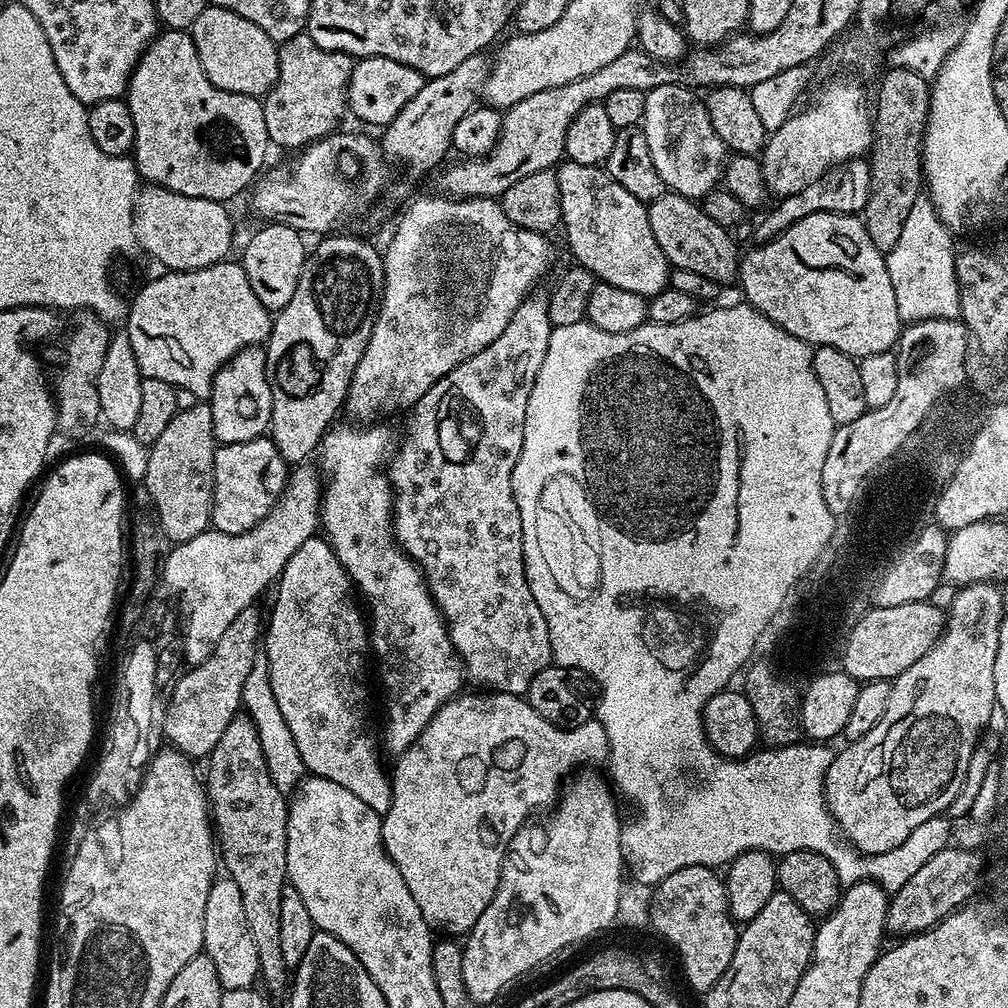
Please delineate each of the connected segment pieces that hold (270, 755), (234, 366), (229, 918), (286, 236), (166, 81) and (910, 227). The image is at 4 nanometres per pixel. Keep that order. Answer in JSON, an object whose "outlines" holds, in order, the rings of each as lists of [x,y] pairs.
{"outlines":[[[[257,654],[254,658],[254,670],[250,670],[246,686],[242,686],[240,702],[243,711],[252,719],[258,730],[258,742],[262,742],[262,754],[266,758],[266,770],[270,770],[270,778],[274,778],[281,792],[291,793],[304,779],[306,769],[302,762],[302,754],[298,754],[298,742],[294,742],[294,734],[290,734],[290,726],[286,726],[282,710],[278,710],[278,702],[274,699],[274,690],[270,686],[268,659],[263,654]]],[[[259,345],[244,348],[224,364],[216,372],[208,403],[214,419],[215,436],[220,444],[252,441],[263,435],[271,425],[273,410],[264,348]]],[[[217,878],[210,886],[210,895],[206,898],[206,927],[202,934],[204,939],[203,955],[214,962],[218,970],[218,982],[226,990],[251,988],[260,975],[258,950],[254,938],[250,938],[250,926],[246,926],[246,910],[242,910],[242,893],[238,886],[227,878]]],[[[265,223],[260,227],[264,228],[258,229],[244,248],[242,263],[258,302],[262,302],[268,312],[275,314],[284,309],[286,302],[294,298],[294,290],[298,290],[298,278],[302,274],[306,259],[305,237],[285,224]]],[[[164,30],[157,35],[156,39],[149,44],[147,50],[140,55],[140,60],[132,71],[132,77],[128,79],[126,99],[130,106],[130,115],[134,118],[134,159],[136,161],[136,170],[143,179],[145,176],[145,181],[148,184],[156,184],[159,188],[174,190],[178,194],[189,196],[190,198],[206,198],[207,200],[228,202],[231,196],[238,195],[244,187],[247,189],[261,175],[262,169],[265,167],[265,165],[263,166],[264,159],[268,156],[268,148],[270,149],[270,141],[266,134],[266,118],[264,117],[263,103],[255,96],[234,94],[214,86],[214,82],[210,82],[210,78],[206,78],[206,70],[202,70],[202,62],[198,62],[198,50],[194,50],[194,42],[187,31]]],[[[927,195],[918,196],[894,248],[886,253],[884,261],[894,286],[901,321],[938,320],[956,318],[960,314],[960,287],[956,281],[957,253],[952,252],[953,233],[938,218]]]]}

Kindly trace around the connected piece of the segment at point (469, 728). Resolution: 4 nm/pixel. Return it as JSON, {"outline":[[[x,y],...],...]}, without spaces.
{"outline":[[[491,690],[476,691],[480,692],[474,693],[473,696],[460,694],[446,701],[434,714],[434,718],[430,718],[430,722],[424,727],[422,734],[418,734],[415,742],[395,757],[396,765],[390,768],[392,801],[390,810],[383,813],[382,816],[382,838],[385,850],[398,866],[398,870],[402,870],[402,878],[406,878],[406,887],[410,890],[410,894],[414,894],[414,902],[418,902],[418,910],[422,910],[422,918],[426,918],[428,927],[433,930],[441,928],[444,931],[441,933],[444,934],[456,934],[452,932],[467,934],[474,926],[474,922],[478,922],[478,918],[482,918],[482,910],[486,910],[486,906],[490,906],[490,902],[498,890],[500,867],[504,864],[508,843],[514,838],[517,830],[529,823],[528,815],[535,808],[546,807],[545,809],[547,809],[549,806],[555,805],[558,793],[562,788],[562,781],[569,774],[575,773],[585,766],[600,766],[596,764],[605,763],[608,760],[606,730],[599,720],[590,718],[581,728],[557,728],[556,725],[546,722],[546,718],[542,718],[542,714],[538,714],[538,710],[534,710],[534,706],[530,706],[524,696]]]}

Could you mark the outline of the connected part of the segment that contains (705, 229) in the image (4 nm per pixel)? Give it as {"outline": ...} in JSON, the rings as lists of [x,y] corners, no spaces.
{"outline":[[[665,191],[647,205],[647,210],[650,230],[654,230],[654,238],[658,238],[658,246],[662,246],[662,254],[666,254],[672,268],[694,270],[694,274],[702,274],[702,278],[710,278],[721,286],[737,279],[738,251],[732,241],[733,233],[714,222],[695,199]]]}

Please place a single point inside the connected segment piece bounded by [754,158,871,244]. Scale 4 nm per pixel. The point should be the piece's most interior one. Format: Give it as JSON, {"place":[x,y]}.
{"place":[844,188]}

